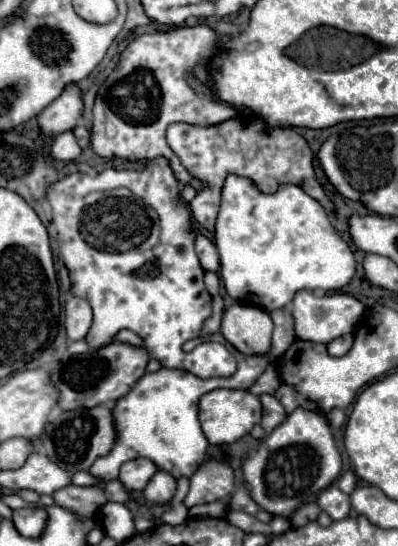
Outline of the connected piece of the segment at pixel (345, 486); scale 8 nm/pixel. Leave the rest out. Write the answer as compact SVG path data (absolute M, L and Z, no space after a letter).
M345 471L345 473L339 477L337 485L339 485L339 489L341 489L341 491L351 493L351 491L355 489L355 481L357 481L357 477L353 475L353 471Z

